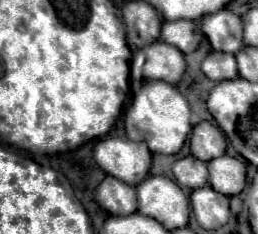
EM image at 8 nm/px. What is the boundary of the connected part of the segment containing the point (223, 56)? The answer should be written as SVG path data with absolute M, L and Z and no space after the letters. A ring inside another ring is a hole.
M211 51L205 61L201 63L201 71L211 81L223 81L223 79L235 79L237 77L237 61L235 55Z

